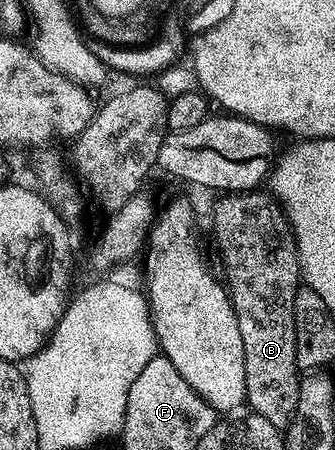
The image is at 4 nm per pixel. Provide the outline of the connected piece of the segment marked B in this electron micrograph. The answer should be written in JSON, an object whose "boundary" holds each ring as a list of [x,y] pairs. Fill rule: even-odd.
{"boundary":[[[229,192],[213,206],[213,232],[221,248],[225,264],[224,285],[233,301],[239,320],[239,336],[243,336],[245,353],[245,402],[254,414],[271,420],[278,428],[289,425],[299,398],[301,378],[295,360],[295,292],[302,285],[301,261],[297,255],[297,239],[289,227],[289,219],[281,203],[272,193]]]}

